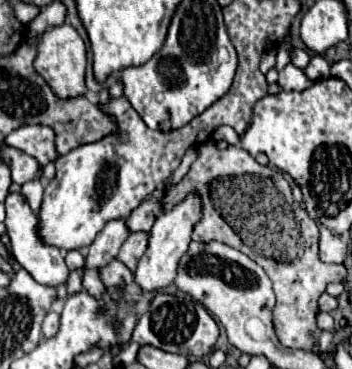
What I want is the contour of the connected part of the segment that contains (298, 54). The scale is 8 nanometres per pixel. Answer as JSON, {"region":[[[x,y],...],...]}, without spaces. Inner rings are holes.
{"region":[[[294,48],[292,54],[290,54],[290,58],[292,58],[292,64],[294,64],[296,68],[306,68],[308,62],[310,62],[310,56],[308,56],[306,50],[302,50],[302,48]]]}

